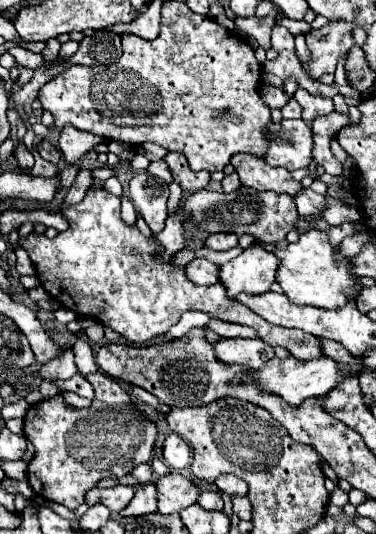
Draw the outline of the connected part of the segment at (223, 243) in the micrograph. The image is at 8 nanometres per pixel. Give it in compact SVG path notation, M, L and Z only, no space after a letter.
M212 233L206 239L206 247L214 249L214 251L226 251L238 245L238 235L234 233Z

